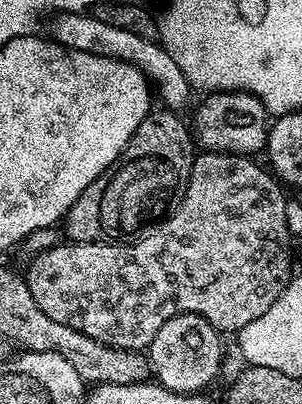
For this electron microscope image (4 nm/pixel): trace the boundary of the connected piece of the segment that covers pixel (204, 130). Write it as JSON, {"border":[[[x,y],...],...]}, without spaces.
{"border":[[[212,91],[198,107],[192,119],[197,142],[207,151],[229,151],[235,155],[257,156],[265,152],[268,112],[264,104],[248,91]]]}

